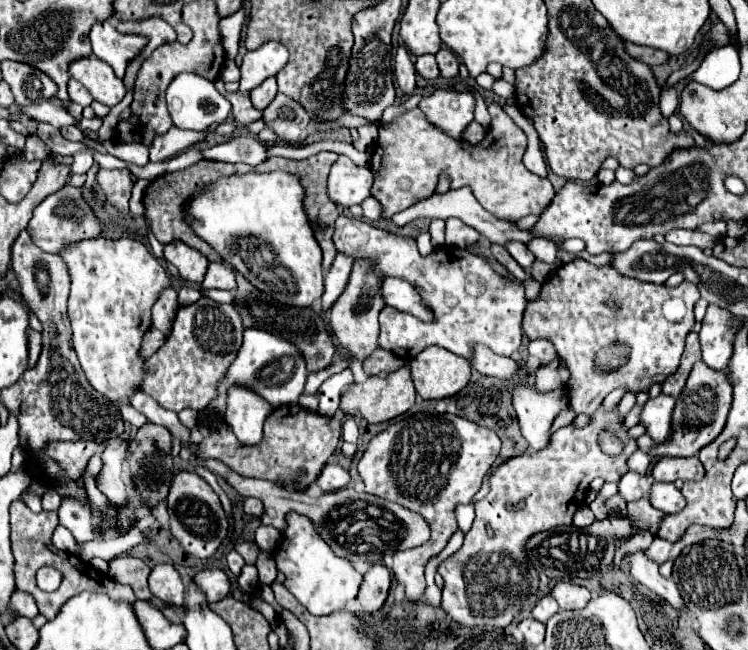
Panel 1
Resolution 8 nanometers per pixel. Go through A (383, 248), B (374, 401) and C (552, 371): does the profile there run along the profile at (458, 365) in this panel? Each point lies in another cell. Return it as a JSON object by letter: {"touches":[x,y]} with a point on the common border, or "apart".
{"A":{"touches":[441,347]},"B":{"touches":[412,381]},"C":"apart"}

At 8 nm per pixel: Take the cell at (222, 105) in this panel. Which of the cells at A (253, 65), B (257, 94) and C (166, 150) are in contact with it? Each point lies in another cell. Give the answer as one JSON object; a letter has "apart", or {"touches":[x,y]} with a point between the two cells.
{"A":"apart","B":"apart","C":{"touches":[189,129]}}

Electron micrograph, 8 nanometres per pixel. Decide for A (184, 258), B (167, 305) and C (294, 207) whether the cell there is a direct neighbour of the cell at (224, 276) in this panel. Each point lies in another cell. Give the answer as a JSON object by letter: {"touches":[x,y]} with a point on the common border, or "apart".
{"A":{"touches":[205,272]},"B":"apart","C":{"touches":[228,266]}}

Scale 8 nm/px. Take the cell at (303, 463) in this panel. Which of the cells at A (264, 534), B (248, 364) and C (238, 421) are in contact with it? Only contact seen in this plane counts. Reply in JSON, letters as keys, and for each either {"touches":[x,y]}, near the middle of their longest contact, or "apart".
{"A":"apart","B":{"touches":[285,404]},"C":{"touches":[239,439]}}

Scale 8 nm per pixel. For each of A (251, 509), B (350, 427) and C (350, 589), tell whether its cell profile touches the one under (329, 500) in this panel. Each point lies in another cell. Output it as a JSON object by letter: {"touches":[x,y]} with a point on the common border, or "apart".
{"A":{"touches":[261,503]},"B":"apart","C":{"touches":[317,533]}}

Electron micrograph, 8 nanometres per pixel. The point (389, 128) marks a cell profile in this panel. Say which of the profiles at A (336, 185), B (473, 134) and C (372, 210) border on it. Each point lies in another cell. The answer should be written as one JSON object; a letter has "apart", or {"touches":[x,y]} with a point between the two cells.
{"A":{"touches":[373,180]},"B":{"touches":[476,143]},"C":{"touches":[379,203]}}

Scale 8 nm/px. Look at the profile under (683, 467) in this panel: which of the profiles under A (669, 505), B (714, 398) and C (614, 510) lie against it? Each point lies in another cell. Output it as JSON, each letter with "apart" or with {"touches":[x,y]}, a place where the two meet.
{"A":{"touches":[664,482]},"B":{"touches":[675,456]},"C":"apart"}

